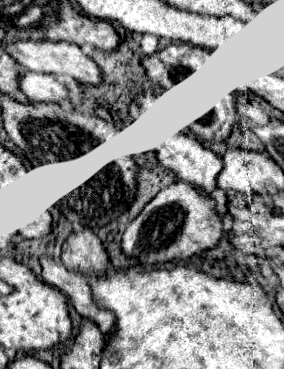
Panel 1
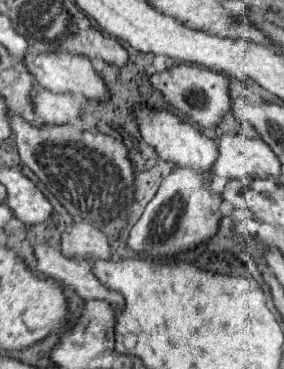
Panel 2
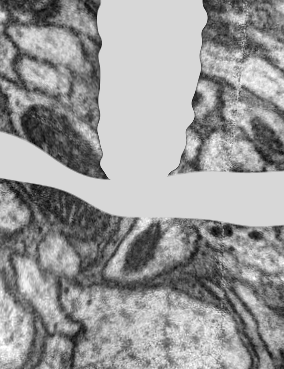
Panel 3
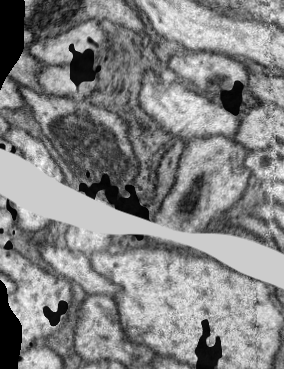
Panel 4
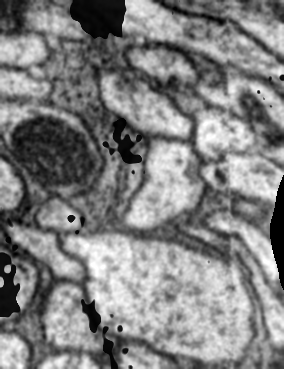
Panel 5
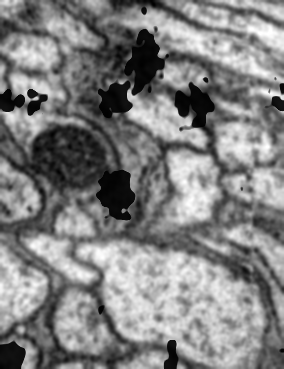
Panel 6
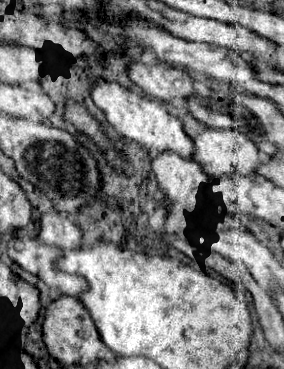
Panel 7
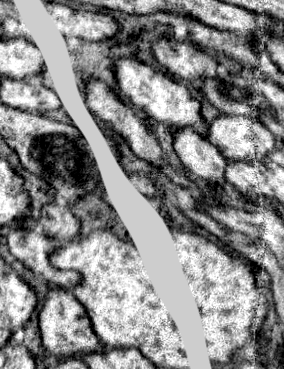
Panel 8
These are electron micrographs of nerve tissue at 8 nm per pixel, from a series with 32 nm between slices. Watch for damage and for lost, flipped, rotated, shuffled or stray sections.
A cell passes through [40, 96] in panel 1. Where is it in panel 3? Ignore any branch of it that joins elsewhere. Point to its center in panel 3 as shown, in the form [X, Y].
[35, 74]

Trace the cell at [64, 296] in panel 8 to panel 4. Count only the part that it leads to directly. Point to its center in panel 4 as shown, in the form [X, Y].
[98, 336]

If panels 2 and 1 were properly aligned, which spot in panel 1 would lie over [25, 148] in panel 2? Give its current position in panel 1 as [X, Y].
[10, 121]

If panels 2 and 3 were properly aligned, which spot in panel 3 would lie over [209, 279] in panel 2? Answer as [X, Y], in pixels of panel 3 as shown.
[184, 302]

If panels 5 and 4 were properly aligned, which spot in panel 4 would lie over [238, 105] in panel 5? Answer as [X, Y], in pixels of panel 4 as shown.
[283, 100]

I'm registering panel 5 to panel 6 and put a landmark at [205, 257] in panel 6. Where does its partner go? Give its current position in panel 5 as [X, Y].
[184, 244]

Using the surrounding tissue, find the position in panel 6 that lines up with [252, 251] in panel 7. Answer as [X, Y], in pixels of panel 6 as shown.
[265, 241]

